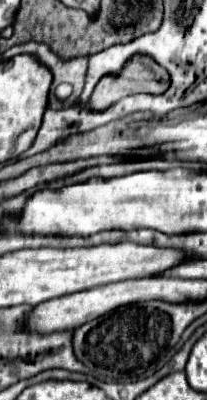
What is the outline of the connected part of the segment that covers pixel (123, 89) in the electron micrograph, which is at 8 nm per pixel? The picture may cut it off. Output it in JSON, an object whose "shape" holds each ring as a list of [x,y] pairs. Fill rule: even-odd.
{"shape":[[[135,55],[135,59],[129,59],[123,65],[119,75],[105,75],[97,83],[87,107],[103,111],[133,93],[163,93],[167,91],[169,81],[167,71],[159,67],[159,63],[147,55]]]}

